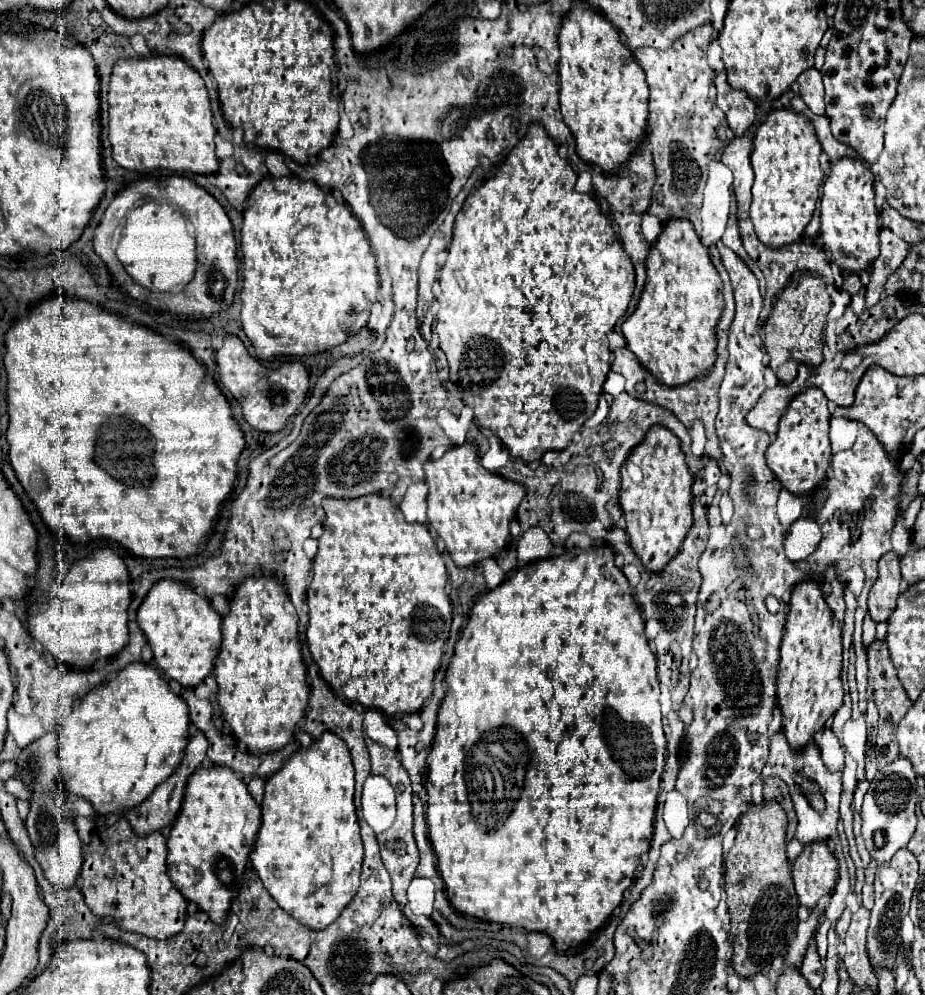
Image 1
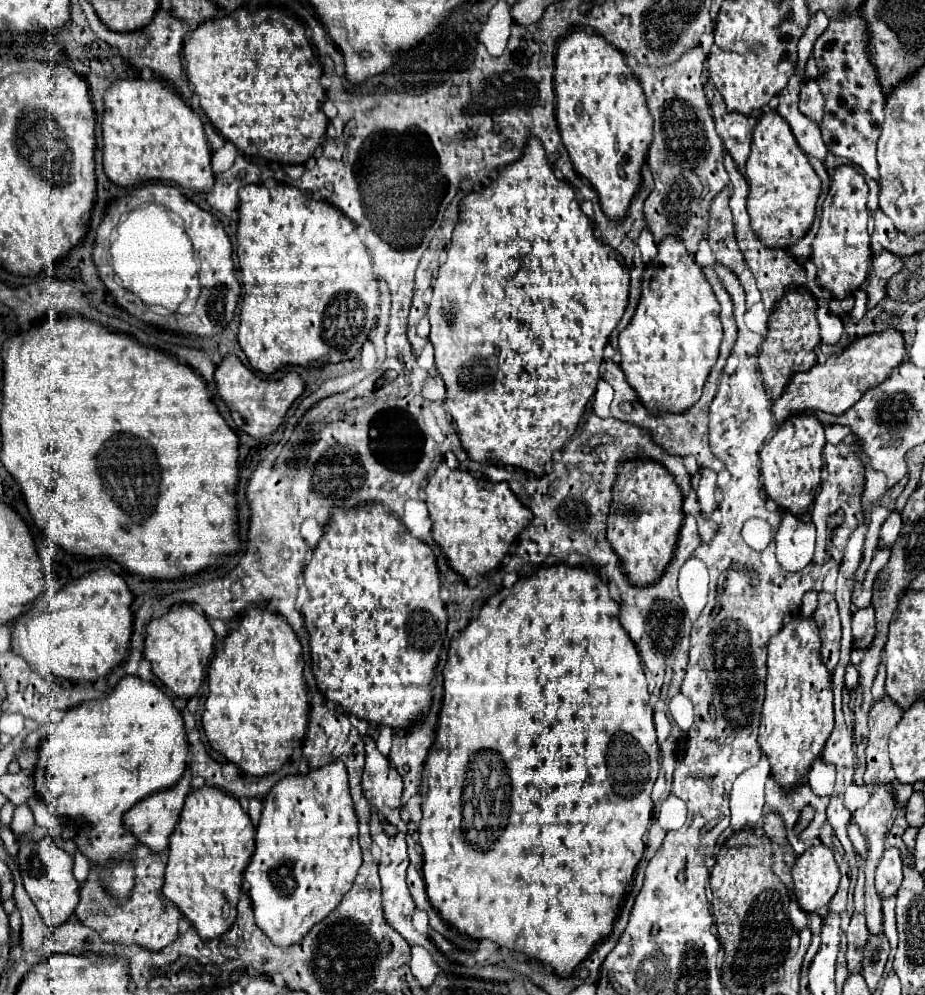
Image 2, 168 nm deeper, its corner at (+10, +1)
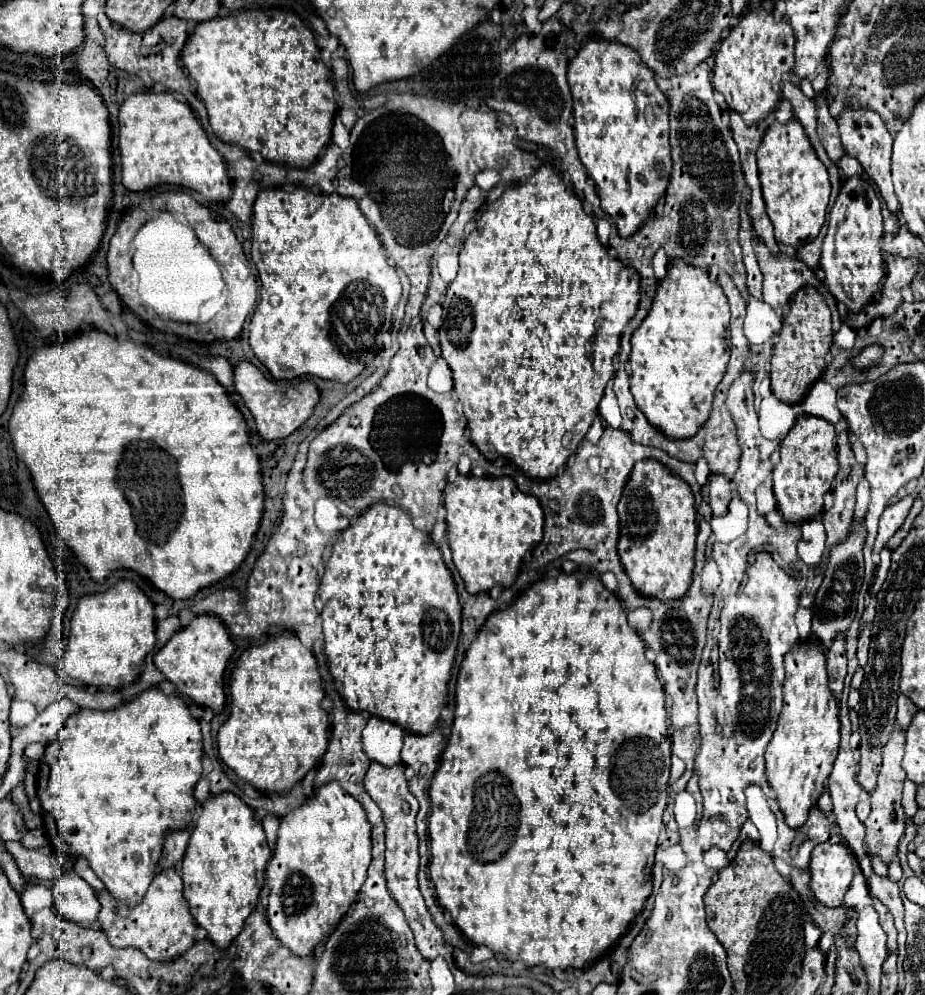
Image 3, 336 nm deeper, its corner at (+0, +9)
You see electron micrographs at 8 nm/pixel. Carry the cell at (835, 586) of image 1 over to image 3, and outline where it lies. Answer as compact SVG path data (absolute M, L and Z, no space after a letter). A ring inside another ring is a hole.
M842 635L832 643L830 651L826 653L826 661L828 661L830 691L832 691L834 699L840 701L842 689L844 689L844 677L846 677L846 643L844 643Z

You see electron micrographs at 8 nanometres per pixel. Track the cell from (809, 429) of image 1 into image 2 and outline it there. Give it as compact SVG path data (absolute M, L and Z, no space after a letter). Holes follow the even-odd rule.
M790 415L774 433L774 437L762 445L760 449L760 471L762 471L762 483L772 501L778 503L780 509L794 511L794 515L802 515L810 509L816 489L820 485L820 471L822 471L822 449L826 445L824 437L824 425L814 415Z

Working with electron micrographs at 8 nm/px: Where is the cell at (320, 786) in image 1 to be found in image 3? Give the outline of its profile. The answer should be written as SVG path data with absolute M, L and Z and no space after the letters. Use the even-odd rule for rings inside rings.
M330 781L316 789L316 793L304 801L296 811L280 821L276 855L268 861L266 881L270 883L270 903L266 911L268 925L276 933L276 939L296 957L310 957L314 949L322 943L324 935L334 929L354 903L362 883L366 881L366 871L370 865L370 823L364 809L352 795L344 791L344 781Z

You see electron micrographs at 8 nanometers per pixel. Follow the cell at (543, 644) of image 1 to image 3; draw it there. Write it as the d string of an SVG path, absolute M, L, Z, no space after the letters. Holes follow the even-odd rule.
M561 572L558 577L546 577L534 582L534 585L524 593L520 595L510 607L506 607L504 611L498 611L494 615L490 615L490 619L484 623L484 627L478 631L476 639L472 641L470 649L466 651L466 659L462 661L462 667L460 667L460 673L458 673L458 683L456 683L456 713L454 713L454 723L452 723L452 735L448 739L448 745L444 749L444 755L442 755L442 761L440 761L440 767L436 771L436 775L432 777L432 783L430 783L430 789L428 789L428 795L430 795L430 801L432 801L432 809L430 809L430 823L428 823L428 837L430 837L430 877L432 877L432 883L436 887L436 899L438 899L438 905L442 909L446 909L452 917L452 921L460 927L460 931L466 935L466 939L472 943L472 945L486 945L490 947L494 953L500 953L504 955L508 961L522 961L526 963L528 967L534 967L534 965L546 965L550 971L554 969L568 969L568 967L574 967L574 969L584 969L586 965L598 961L602 955L606 955L616 943L618 939L628 931L628 927L632 925L632 921L638 917L638 913L642 911L646 899L650 897L652 893L652 865L654 865L654 855L656 855L656 847L658 847L658 837L660 837L660 831L662 831L662 813L668 805L668 793L666 793L666 785L668 785L668 771L670 771L670 739L668 739L668 733L666 733L666 707L664 707L664 689L656 677L656 667L646 661L646 655L644 655L644 641L640 639L640 635L628 625L628 619L626 619L626 611L624 607L620 605L620 599L606 591L602 581L596 577L596 575L586 575L582 577L580 573L568 573ZM618 747L620 747L620 761L618 761L618 787L614 783L614 757L618 753Z

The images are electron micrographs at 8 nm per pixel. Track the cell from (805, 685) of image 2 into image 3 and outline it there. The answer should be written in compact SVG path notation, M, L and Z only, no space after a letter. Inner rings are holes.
M816 641L800 643L786 655L784 709L778 727L766 749L766 779L774 789L778 807L790 829L806 823L810 809L816 805L824 783L832 771L840 745L838 705L832 699L826 675L826 655Z

